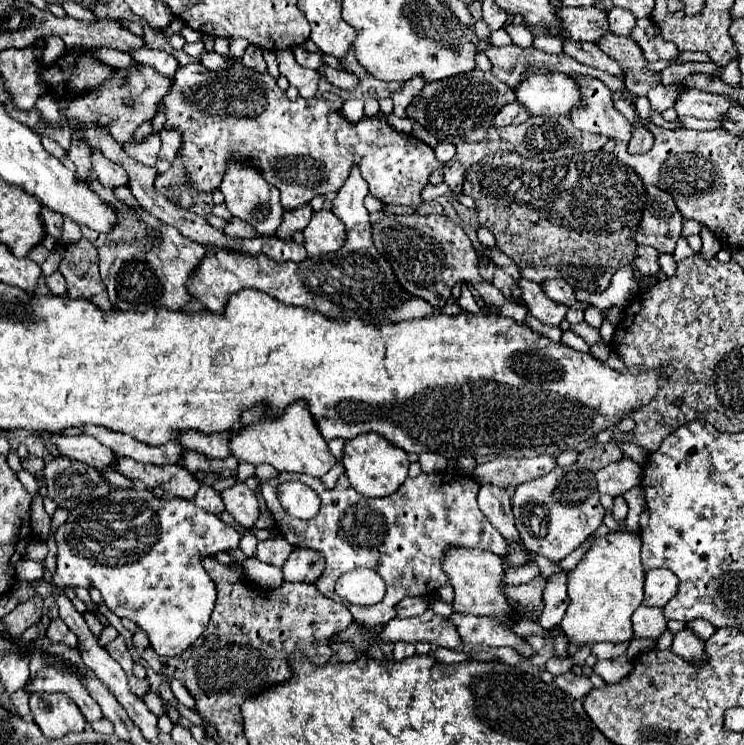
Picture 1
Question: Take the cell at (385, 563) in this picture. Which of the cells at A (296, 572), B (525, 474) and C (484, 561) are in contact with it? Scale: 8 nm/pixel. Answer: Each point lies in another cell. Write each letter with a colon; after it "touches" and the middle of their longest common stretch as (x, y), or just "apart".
A: touches (317, 554)
B: touches (475, 480)
C: touches (466, 547)

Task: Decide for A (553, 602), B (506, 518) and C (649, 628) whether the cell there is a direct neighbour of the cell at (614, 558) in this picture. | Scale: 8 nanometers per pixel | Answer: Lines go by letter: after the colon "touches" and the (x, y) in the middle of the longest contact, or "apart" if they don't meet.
A: touches (568, 598)
B: apart
C: touches (631, 619)

